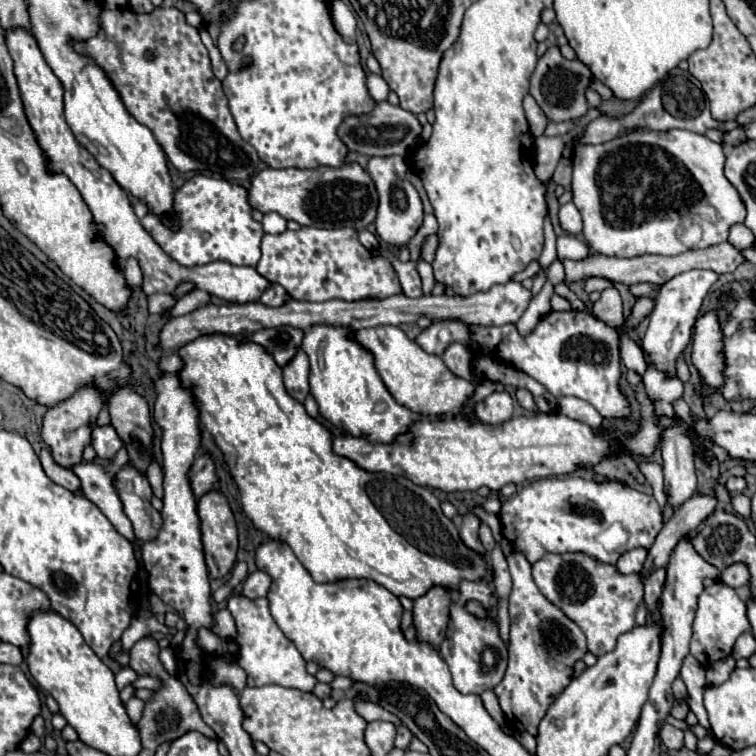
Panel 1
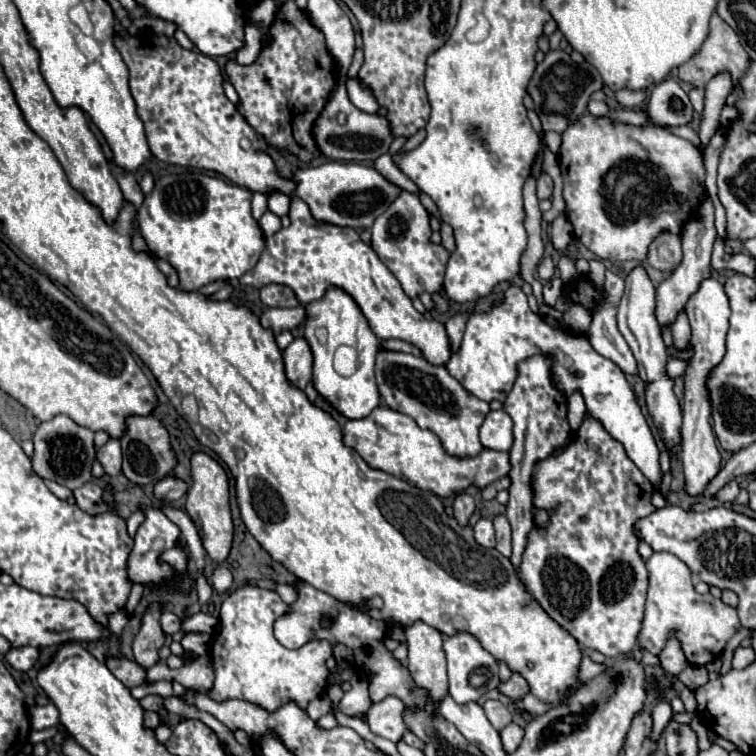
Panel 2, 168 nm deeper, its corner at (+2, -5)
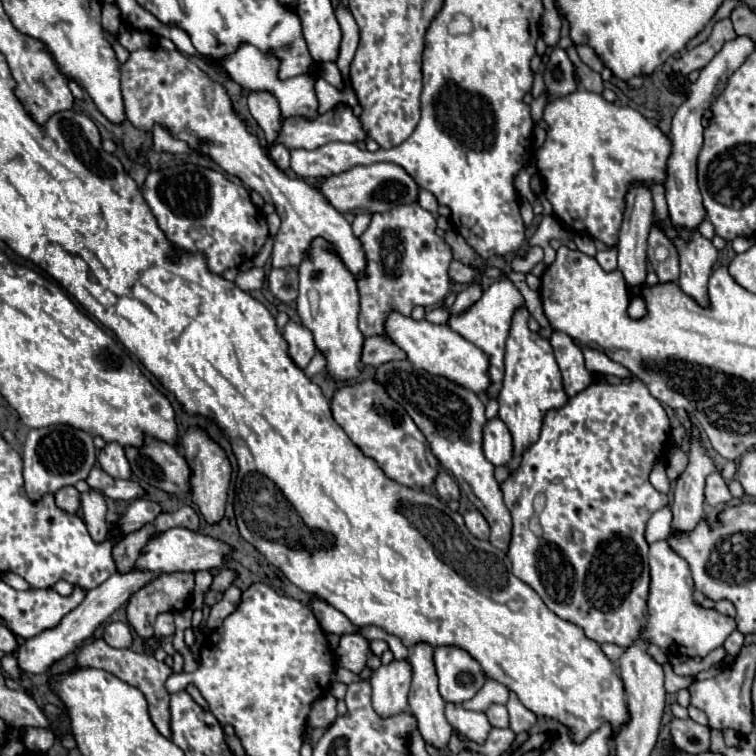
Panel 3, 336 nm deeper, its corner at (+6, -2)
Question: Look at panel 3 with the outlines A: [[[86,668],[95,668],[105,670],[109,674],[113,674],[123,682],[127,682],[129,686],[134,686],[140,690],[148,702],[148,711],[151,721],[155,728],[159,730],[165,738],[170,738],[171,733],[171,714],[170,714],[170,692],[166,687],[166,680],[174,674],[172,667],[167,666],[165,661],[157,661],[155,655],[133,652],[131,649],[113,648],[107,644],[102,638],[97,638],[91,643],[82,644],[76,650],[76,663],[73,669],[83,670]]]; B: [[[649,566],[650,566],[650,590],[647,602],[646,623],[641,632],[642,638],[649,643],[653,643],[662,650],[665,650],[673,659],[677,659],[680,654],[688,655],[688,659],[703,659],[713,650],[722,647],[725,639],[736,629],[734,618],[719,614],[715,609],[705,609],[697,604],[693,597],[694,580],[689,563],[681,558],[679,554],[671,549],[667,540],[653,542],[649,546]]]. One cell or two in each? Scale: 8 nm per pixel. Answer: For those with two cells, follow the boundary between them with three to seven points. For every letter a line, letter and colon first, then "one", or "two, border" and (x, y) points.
A: one
B: one

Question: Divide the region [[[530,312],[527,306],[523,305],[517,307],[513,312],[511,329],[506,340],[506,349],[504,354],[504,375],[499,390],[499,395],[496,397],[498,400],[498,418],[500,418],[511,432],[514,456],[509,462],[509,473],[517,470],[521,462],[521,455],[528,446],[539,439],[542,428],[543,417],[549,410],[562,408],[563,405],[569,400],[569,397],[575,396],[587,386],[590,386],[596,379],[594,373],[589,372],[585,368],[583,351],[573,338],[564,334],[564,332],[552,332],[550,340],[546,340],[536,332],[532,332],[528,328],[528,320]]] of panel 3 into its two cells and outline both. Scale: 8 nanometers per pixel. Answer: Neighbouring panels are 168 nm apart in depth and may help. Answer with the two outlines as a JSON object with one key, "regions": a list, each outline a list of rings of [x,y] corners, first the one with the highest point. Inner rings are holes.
{"regions":[[[[527,306],[517,307],[513,312],[511,329],[506,340],[504,375],[499,390],[498,418],[511,432],[514,456],[509,462],[509,473],[517,470],[521,455],[528,446],[539,439],[543,417],[549,410],[562,408],[569,396],[562,386],[562,375],[558,370],[554,351],[549,340],[528,328],[530,312]]],[[[552,332],[549,343],[562,375],[562,386],[569,397],[575,396],[596,379],[594,373],[585,368],[583,351],[573,338],[564,332]]]]}

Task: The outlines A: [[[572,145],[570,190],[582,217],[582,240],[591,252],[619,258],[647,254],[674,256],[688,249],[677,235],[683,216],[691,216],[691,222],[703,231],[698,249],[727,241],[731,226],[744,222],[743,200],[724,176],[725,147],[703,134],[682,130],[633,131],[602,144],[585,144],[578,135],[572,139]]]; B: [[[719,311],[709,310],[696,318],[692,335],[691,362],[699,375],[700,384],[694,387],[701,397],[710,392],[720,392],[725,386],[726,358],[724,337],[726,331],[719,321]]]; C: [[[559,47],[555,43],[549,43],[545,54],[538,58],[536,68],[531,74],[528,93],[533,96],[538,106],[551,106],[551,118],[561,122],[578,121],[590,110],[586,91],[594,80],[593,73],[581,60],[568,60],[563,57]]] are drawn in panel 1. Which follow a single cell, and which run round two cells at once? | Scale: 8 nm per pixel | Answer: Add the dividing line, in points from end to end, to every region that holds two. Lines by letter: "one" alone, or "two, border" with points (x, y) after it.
A: one
B: one
C: one

